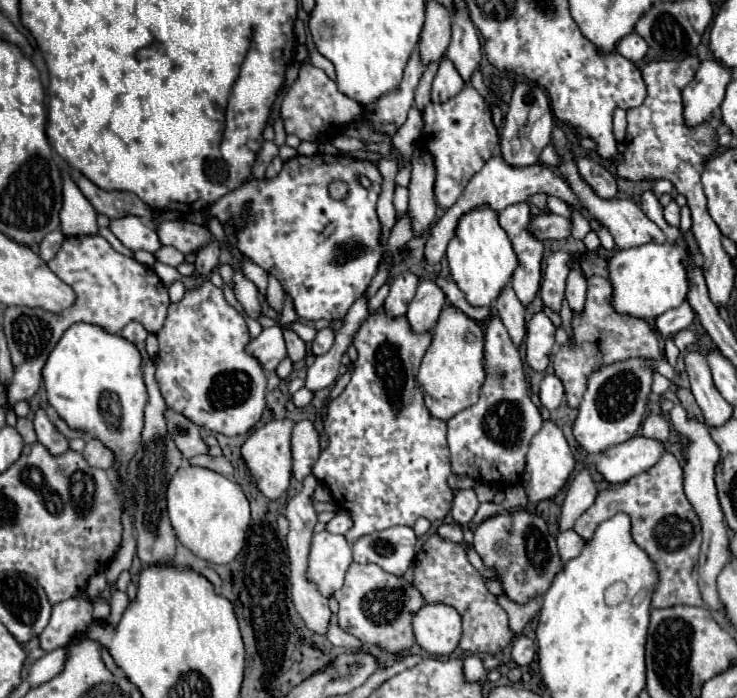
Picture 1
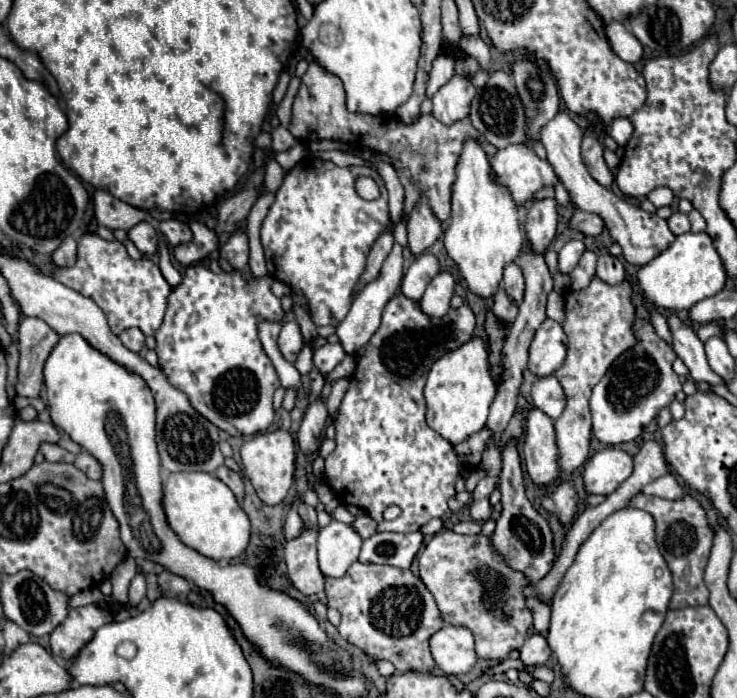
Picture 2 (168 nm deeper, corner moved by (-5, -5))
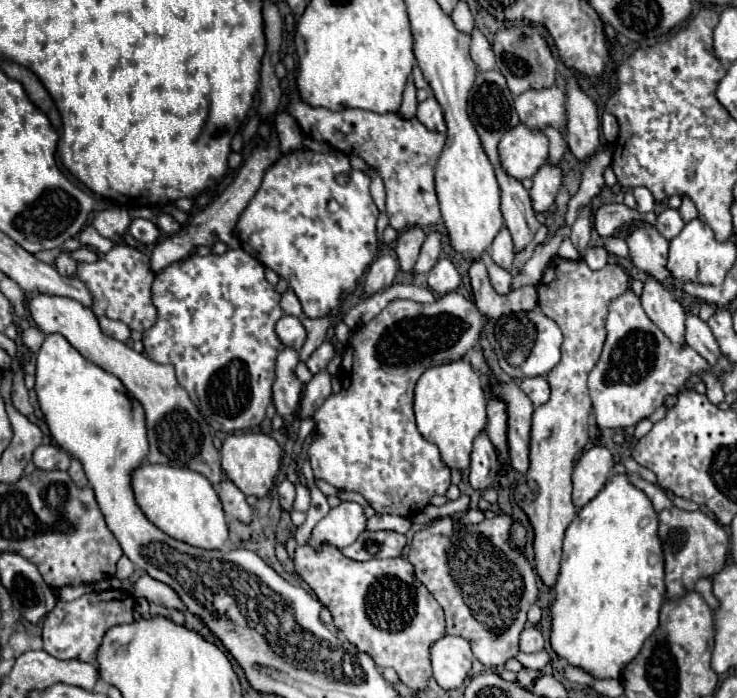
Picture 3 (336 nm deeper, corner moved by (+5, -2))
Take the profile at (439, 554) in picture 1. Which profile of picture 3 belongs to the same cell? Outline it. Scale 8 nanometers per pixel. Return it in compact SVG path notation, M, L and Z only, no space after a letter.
M503 513L477 525L465 525L459 515L451 515L417 531L409 549L415 577L445 609L447 633L467 639L475 657L499 669L503 679L513 677L505 663L519 653L519 633L539 593L537 575L525 551L511 545L511 525L513 519Z

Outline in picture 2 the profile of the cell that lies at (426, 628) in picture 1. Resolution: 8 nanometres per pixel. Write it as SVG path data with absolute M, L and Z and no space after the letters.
M443 626L429 638L429 648L435 664L443 670L443 674L465 674L477 660L473 634L465 626Z

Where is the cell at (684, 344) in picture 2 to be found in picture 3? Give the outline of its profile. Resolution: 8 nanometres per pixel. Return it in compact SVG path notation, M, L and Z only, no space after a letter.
M649 275L645 281L641 303L649 319L661 327L661 331L665 331L673 343L685 343L685 311L673 293L665 289L653 275Z

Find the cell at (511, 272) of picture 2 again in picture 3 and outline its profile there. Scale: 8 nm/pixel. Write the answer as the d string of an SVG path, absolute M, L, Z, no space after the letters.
M503 227L503 229L497 233L497 237L493 239L491 247L487 249L487 255L489 255L497 265L501 265L501 267L505 267L505 269L511 269L511 261L513 261L515 251L513 251L513 239L511 239L511 233L509 233L507 227Z

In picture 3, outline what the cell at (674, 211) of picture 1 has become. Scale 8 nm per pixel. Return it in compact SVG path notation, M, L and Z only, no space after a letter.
M665 209L665 211L657 217L655 227L657 227L657 231L659 231L665 239L671 241L673 237L677 237L677 235L681 233L681 229L685 227L685 223L683 223L683 219L681 219L681 215L679 215L677 209Z

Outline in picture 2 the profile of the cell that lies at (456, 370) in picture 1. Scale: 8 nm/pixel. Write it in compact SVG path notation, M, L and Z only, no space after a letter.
M473 336L469 342L465 342L463 346L443 354L429 370L427 374L427 382L425 382L425 400L427 400L427 424L439 432L445 440L449 440L451 444L457 444L461 440L465 440L469 434L481 430L487 422L489 416L489 406L495 398L495 378L491 372L491 364L489 364L489 348L487 342L481 336Z

